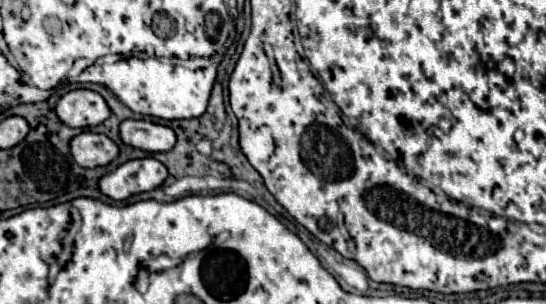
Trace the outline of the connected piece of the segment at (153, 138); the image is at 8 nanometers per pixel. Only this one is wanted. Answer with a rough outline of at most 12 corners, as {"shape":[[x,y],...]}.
{"shape":[[127,119],[121,139],[149,153],[175,147],[171,127]]}

